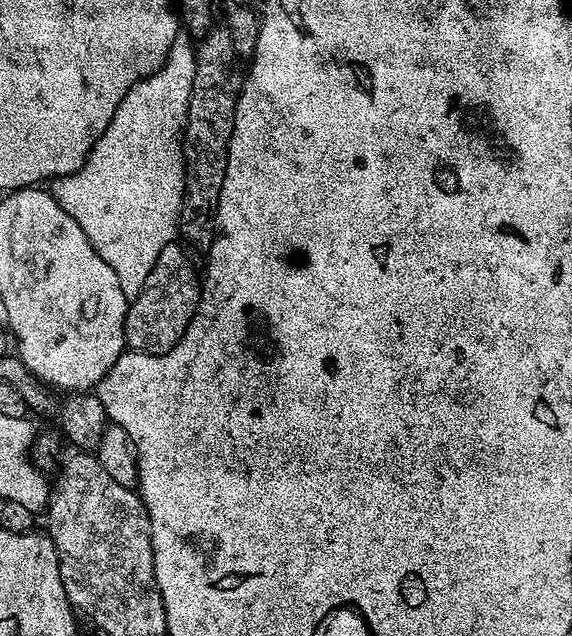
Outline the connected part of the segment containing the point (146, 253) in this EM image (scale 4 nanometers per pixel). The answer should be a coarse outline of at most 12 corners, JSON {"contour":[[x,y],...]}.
{"contour":[[194,37],[55,184],[129,300],[179,232]]}

